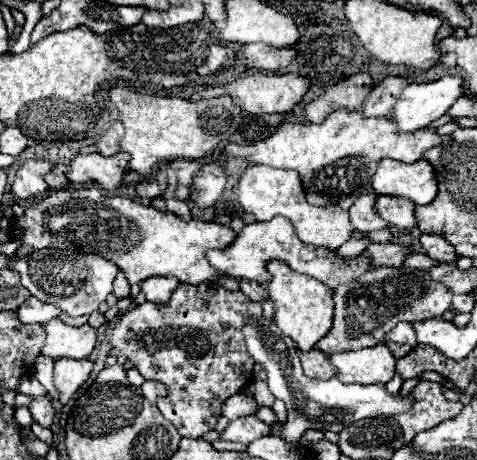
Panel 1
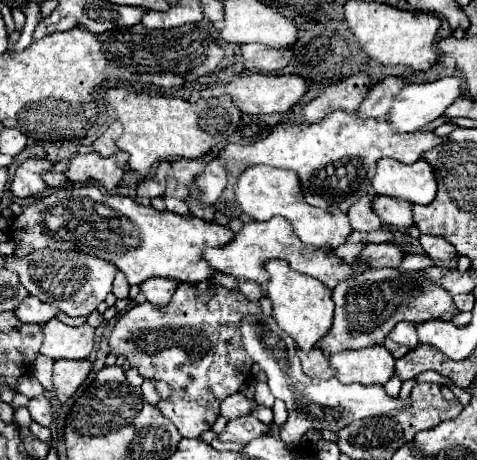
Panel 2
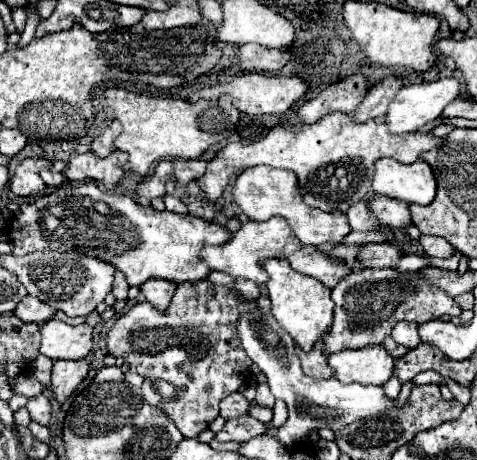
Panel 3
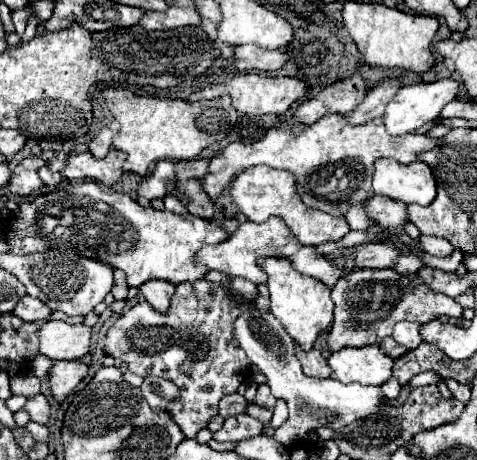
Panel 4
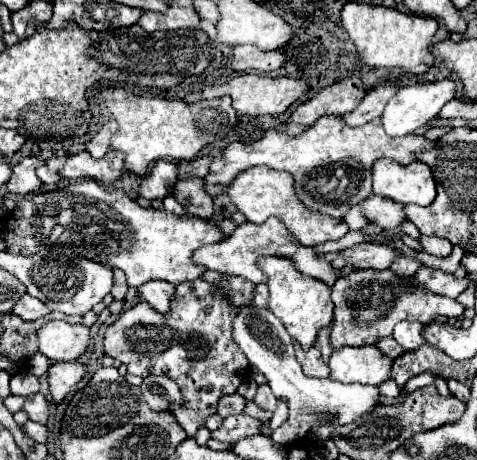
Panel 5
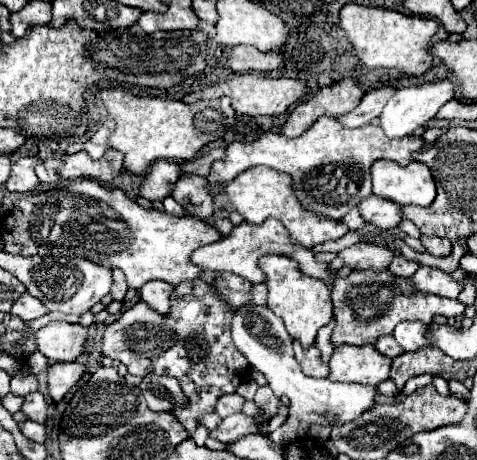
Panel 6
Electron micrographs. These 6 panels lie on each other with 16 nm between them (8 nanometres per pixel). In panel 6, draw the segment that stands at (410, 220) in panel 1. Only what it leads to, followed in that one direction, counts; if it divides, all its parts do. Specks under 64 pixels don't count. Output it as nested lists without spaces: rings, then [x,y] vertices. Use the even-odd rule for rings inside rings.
[[[368,196],[358,204],[358,208],[360,208],[360,216],[364,218],[366,224],[378,226],[382,230],[396,228],[398,222],[402,220],[400,218],[400,206],[390,202],[390,200],[384,200],[384,198]]]

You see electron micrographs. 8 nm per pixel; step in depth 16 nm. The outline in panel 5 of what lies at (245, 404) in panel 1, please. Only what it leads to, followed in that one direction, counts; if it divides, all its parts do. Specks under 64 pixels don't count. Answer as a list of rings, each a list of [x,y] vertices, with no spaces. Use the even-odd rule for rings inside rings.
[[[240,394],[222,396],[220,402],[218,402],[218,406],[216,406],[216,412],[218,412],[222,418],[226,418],[226,416],[230,416],[230,414],[240,414],[242,408],[244,408],[244,402],[246,402],[246,400],[244,400]]]

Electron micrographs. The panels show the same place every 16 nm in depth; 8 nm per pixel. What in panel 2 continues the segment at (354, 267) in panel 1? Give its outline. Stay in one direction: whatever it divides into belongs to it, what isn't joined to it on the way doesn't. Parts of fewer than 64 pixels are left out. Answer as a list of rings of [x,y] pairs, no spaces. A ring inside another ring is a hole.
[[[274,216],[268,222],[248,222],[242,226],[240,232],[234,234],[232,242],[228,242],[224,248],[206,248],[204,250],[204,260],[208,262],[210,268],[230,274],[234,278],[244,278],[244,280],[252,280],[258,284],[266,284],[268,282],[268,272],[264,270],[264,262],[270,258],[280,258],[280,260],[288,260],[288,264],[292,266],[292,270],[312,276],[316,280],[320,280],[322,284],[326,284],[328,288],[334,288],[336,284],[340,284],[342,280],[350,278],[356,272],[364,272],[366,266],[358,262],[348,266],[344,260],[326,254],[324,250],[316,248],[316,246],[302,246],[302,242],[298,240],[298,236],[292,232],[288,220],[284,220],[282,216]]]

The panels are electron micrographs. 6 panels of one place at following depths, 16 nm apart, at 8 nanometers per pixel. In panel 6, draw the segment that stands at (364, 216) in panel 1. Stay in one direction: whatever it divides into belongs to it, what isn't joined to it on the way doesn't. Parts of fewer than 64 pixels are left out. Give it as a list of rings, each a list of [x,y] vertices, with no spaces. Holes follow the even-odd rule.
[[[352,208],[342,220],[340,220],[342,224],[346,224],[350,230],[360,230],[362,226],[364,226],[364,220],[360,218],[360,214],[358,214],[358,208]]]

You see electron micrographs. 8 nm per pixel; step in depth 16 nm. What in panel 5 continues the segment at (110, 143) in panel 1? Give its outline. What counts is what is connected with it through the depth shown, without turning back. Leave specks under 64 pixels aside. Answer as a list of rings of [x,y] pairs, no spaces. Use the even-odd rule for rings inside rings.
[[[114,122],[102,126],[102,128],[92,136],[92,140],[84,144],[84,146],[86,146],[86,152],[88,152],[92,158],[102,158],[102,156],[108,152],[108,148],[110,148],[110,136],[112,136],[114,130],[116,130],[116,124],[114,124]]]

